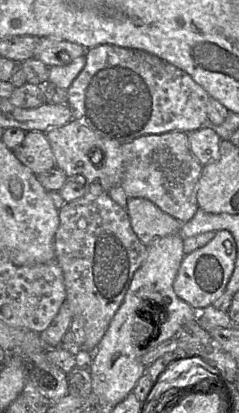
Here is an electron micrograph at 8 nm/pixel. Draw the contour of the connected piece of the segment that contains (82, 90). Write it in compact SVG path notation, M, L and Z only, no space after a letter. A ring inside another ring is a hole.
M110 44L87 49L85 56L85 66L67 89L66 104L73 119L85 124L99 136L124 144L143 135L171 131L189 133L207 124L210 96L181 69L145 51Z

